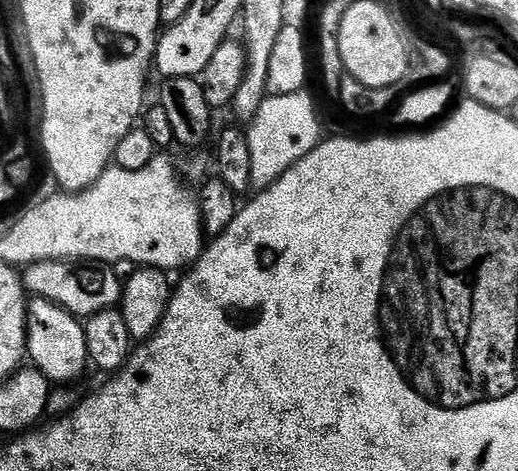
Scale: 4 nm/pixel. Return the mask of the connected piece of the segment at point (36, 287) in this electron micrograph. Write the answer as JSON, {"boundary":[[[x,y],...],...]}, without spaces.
{"boundary":[[[49,260],[25,265],[21,269],[20,279],[23,289],[31,297],[52,302],[75,318],[89,318],[97,312],[113,309],[121,299],[123,281],[117,280],[110,272],[113,271],[102,266],[79,267],[74,262]]]}

